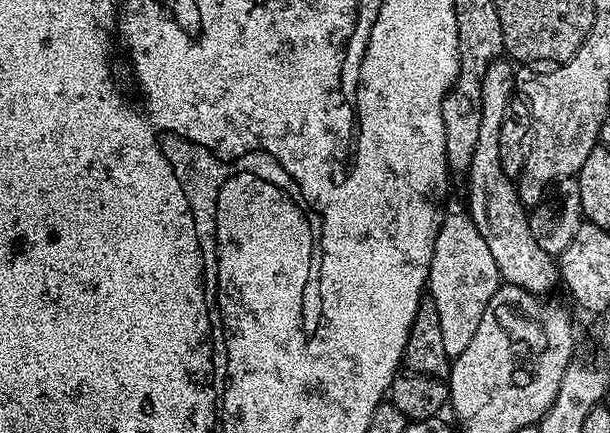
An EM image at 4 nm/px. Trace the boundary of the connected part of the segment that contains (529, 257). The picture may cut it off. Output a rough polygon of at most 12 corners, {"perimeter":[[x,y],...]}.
{"perimeter":[[511,60],[482,79],[482,124],[466,174],[466,212],[507,284],[561,284],[529,210],[502,171]]}

